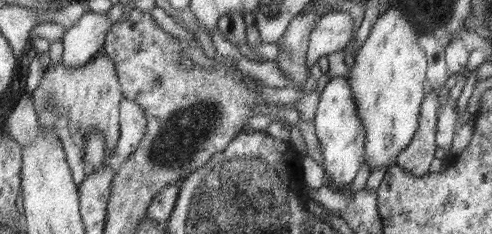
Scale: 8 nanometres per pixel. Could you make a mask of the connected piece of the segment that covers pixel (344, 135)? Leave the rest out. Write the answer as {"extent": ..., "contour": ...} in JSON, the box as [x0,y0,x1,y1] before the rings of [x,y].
{"extent":[314,77,368,186],"contour":[[[333,77],[322,90],[318,111],[314,118],[316,135],[323,146],[324,169],[331,176],[333,186],[349,186],[357,172],[368,160],[365,148],[365,124],[361,122],[360,109],[357,106],[353,86],[345,78]]]}

